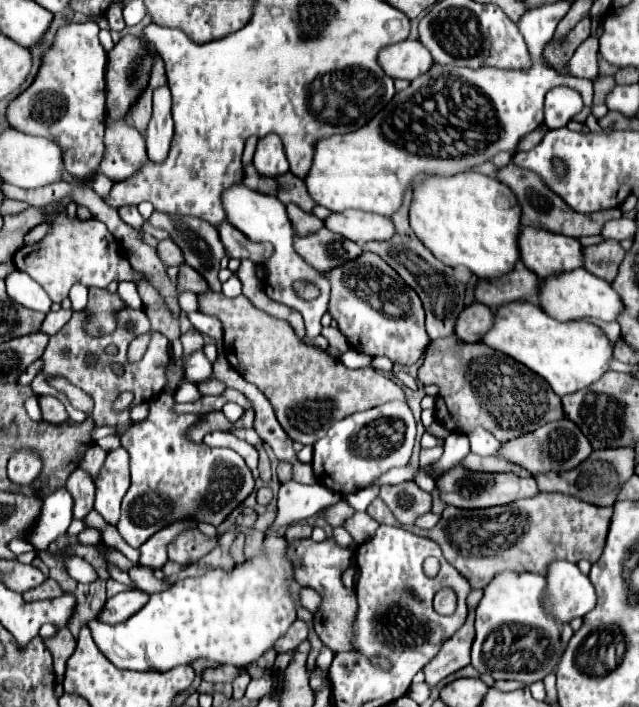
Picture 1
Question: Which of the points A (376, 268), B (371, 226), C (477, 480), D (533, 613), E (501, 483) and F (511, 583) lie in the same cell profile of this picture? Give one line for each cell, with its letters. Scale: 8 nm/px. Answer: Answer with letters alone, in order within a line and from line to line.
A
B
C E
D F

